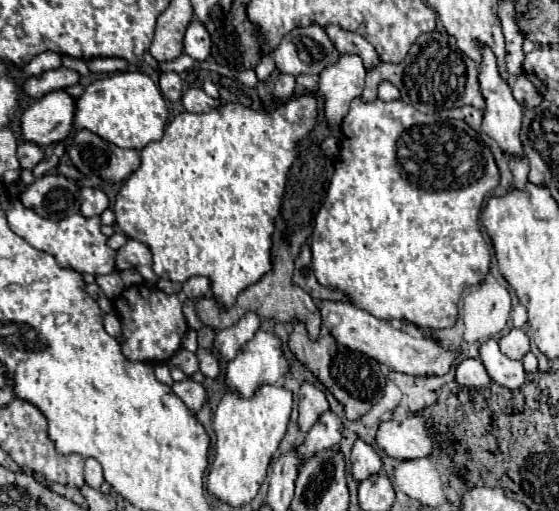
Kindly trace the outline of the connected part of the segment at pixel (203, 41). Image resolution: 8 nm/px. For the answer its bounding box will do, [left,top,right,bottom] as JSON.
[184,18,210,60]

